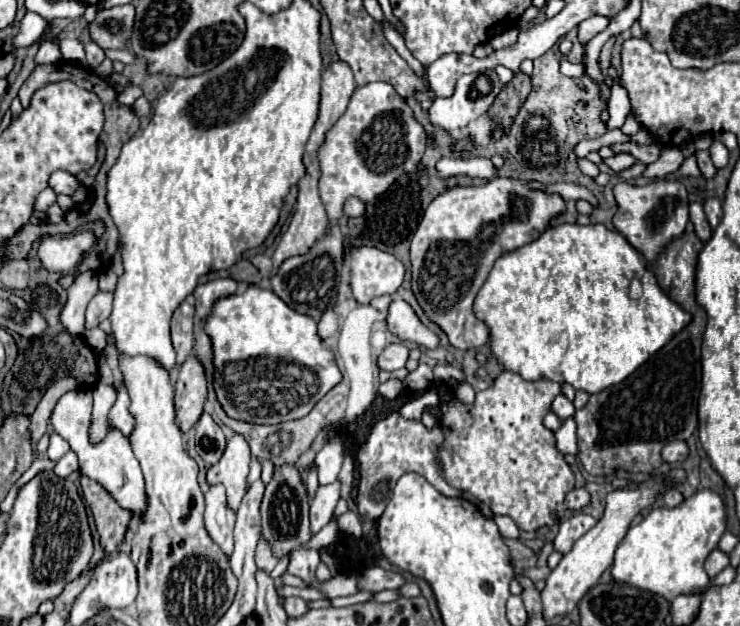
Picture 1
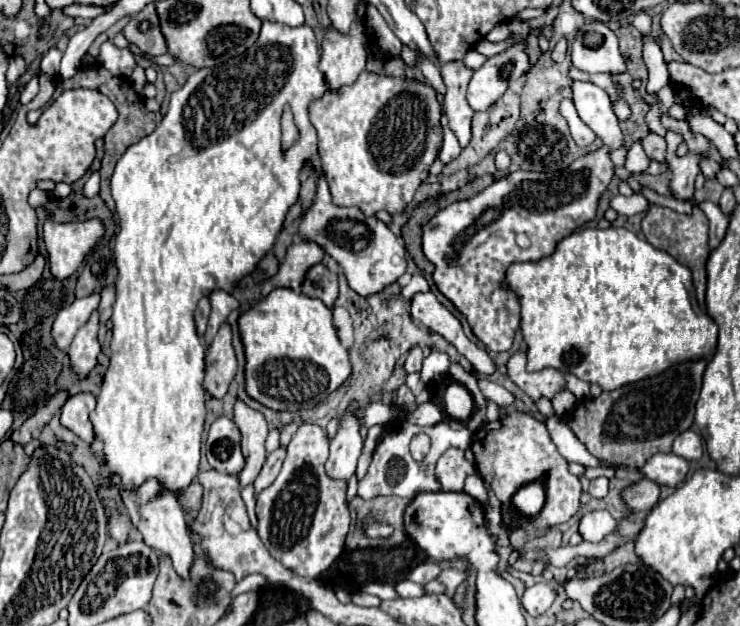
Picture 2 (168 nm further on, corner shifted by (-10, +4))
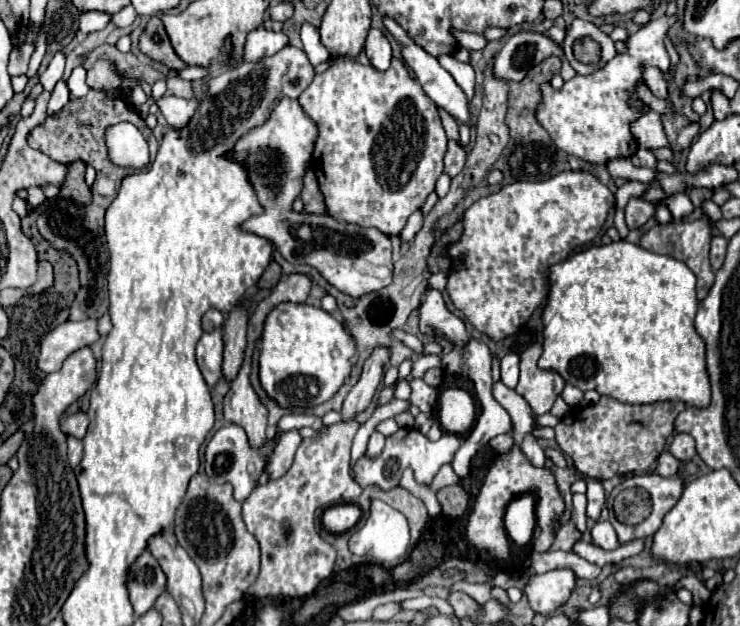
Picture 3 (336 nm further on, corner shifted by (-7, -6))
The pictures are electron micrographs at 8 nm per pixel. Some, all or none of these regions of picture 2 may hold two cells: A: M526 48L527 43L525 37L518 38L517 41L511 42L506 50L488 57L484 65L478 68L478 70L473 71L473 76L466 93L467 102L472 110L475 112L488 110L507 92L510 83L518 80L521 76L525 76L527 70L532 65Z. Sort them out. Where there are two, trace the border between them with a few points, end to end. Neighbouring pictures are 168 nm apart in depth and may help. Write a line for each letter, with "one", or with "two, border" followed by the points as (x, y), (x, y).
A: one

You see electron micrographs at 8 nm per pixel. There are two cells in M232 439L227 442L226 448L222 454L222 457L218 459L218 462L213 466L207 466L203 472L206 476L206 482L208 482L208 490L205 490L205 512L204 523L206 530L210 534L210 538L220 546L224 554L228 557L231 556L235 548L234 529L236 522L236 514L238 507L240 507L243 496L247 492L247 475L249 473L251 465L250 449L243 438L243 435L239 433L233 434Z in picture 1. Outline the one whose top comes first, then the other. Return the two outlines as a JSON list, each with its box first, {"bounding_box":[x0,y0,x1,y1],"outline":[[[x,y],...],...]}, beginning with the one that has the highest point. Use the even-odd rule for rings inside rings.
[{"bounding_box":[203,433,251,511],"outline":[[[239,433],[227,442],[222,457],[203,472],[208,486],[221,485],[225,488],[227,503],[232,511],[238,511],[247,492],[247,475],[251,465],[250,449]]]},{"bounding_box":[203,486,236,557],"outline":[[[211,486],[205,491],[203,494],[206,502],[204,512],[206,530],[224,554],[230,557],[235,548],[236,514],[228,506],[224,486]]]}]

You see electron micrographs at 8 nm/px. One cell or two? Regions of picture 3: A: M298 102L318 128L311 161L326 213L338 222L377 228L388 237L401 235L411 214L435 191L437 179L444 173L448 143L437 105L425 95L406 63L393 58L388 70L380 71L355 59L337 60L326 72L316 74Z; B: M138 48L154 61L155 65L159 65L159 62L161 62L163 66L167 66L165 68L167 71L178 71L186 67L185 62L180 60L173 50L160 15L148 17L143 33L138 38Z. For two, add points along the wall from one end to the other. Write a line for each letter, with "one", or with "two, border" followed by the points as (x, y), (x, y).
A: one
B: one

